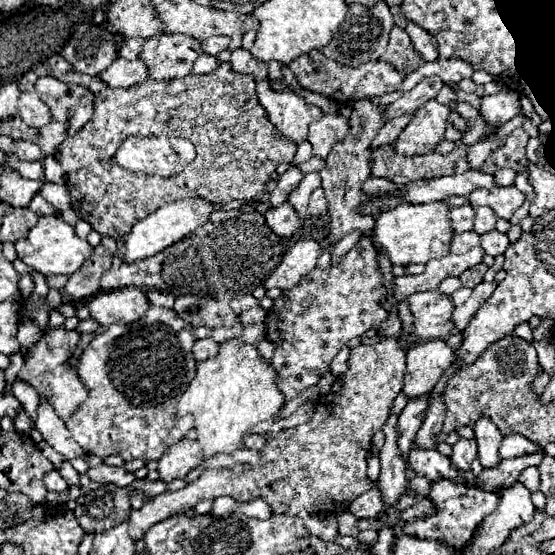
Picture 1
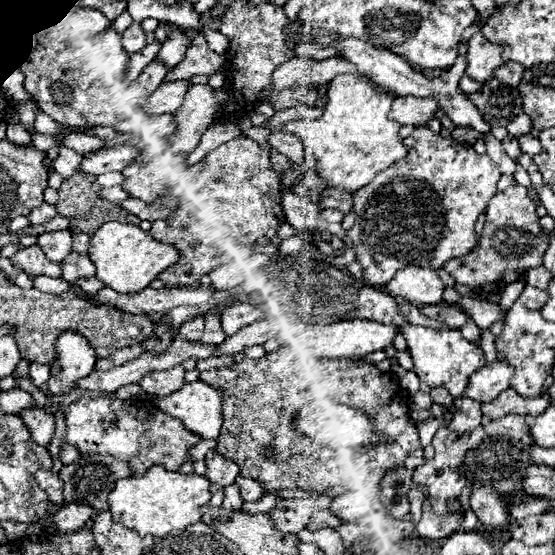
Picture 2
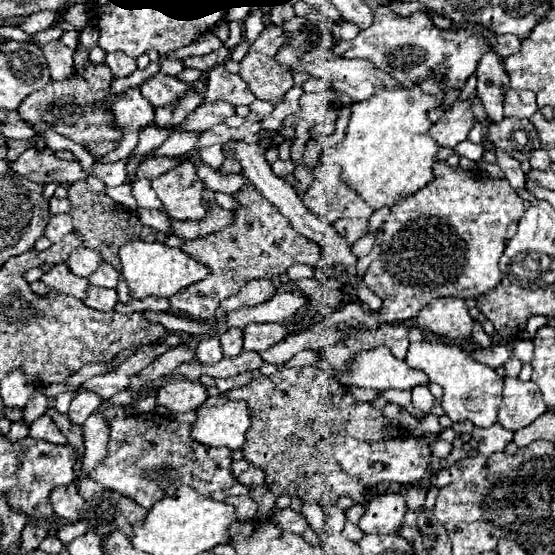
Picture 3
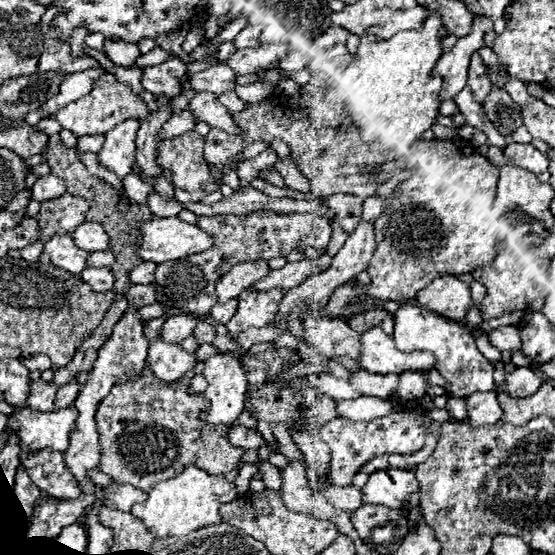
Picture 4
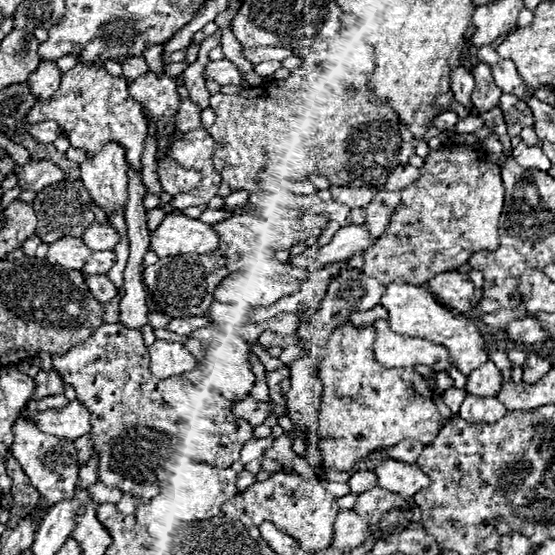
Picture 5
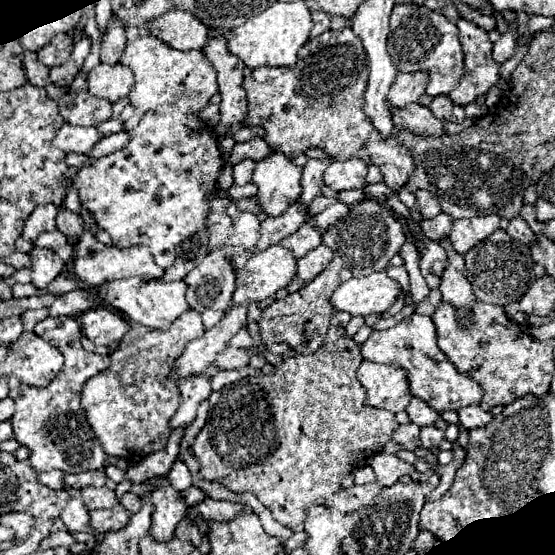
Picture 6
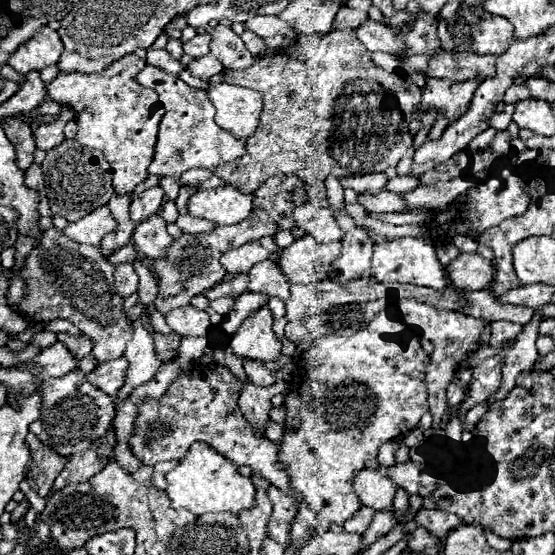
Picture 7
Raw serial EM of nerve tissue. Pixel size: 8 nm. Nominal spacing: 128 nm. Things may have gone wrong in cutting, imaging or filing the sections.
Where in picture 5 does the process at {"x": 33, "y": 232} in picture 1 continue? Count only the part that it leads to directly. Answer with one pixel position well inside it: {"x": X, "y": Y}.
{"x": 412, "y": 311}

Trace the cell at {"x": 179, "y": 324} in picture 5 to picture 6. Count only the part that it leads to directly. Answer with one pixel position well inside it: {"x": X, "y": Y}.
{"x": 325, "y": 219}

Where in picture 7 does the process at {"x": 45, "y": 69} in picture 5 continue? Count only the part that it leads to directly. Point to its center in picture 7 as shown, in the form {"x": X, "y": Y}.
{"x": 31, "y": 94}

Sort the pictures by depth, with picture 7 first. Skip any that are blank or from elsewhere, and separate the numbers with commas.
7, 6, 5, 4, 3, 2, 1

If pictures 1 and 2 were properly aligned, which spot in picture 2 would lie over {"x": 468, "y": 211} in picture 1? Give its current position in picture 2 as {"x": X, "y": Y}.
{"x": 55, "y": 262}

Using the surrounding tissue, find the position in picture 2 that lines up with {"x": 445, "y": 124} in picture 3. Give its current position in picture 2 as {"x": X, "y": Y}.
{"x": 427, "y": 91}

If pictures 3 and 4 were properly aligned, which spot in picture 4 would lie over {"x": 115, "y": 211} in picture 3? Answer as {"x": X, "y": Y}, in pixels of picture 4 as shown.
{"x": 104, "y": 186}

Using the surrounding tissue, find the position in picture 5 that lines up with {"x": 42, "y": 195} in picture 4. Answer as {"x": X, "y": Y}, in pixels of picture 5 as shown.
{"x": 36, "y": 197}

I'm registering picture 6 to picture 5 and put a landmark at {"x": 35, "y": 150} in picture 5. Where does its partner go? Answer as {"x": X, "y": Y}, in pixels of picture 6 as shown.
{"x": 551, "y": 310}

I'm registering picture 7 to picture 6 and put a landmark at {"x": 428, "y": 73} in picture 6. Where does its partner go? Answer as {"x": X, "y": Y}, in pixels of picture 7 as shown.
{"x": 69, "y": 390}

